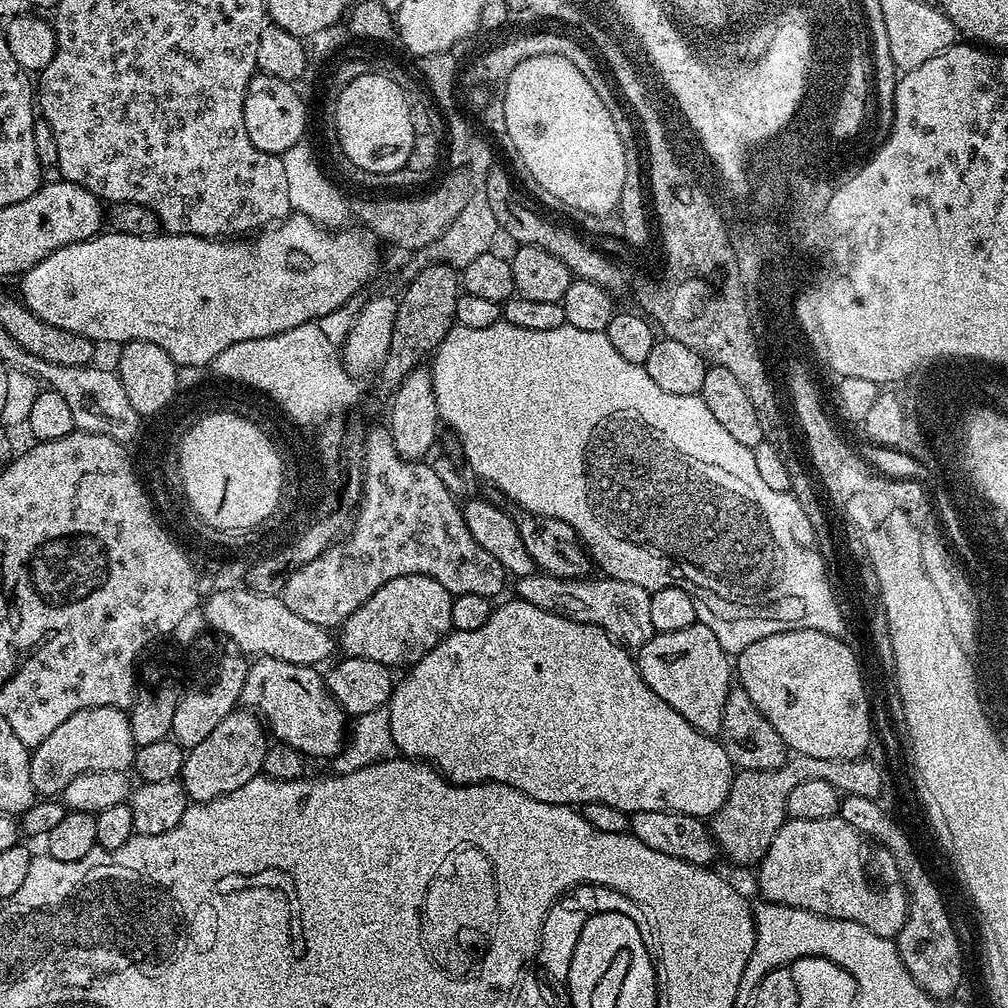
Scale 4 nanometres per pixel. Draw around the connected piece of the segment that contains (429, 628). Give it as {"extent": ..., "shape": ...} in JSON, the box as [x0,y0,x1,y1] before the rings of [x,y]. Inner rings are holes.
{"extent":[338,574,453,666],"shape":[[[410,574],[383,584],[338,628],[338,644],[345,657],[373,659],[389,666],[411,666],[453,631],[450,606],[453,596],[434,578]],[[340,632],[340,636],[339,636]],[[344,648],[344,651],[343,651]]]}

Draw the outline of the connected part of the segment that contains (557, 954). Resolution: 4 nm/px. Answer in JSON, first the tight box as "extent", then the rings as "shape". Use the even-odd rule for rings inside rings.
{"extent":[538,884,640,994],"shape":[[[577,884],[548,907],[548,913],[545,914],[538,933],[538,961],[540,960],[541,968],[539,971],[548,975],[549,982],[561,994],[568,991],[567,975],[570,971],[571,952],[578,943],[582,926],[596,914],[619,912],[633,918],[640,916],[638,906],[633,900],[628,900],[622,894],[604,888],[601,884]]]}

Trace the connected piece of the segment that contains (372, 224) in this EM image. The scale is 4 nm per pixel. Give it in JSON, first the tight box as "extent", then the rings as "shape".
{"extent":[350,170,474,251],"shape":[[[452,170],[452,173],[437,186],[433,192],[420,196],[417,200],[384,200],[377,206],[372,200],[360,200],[350,208],[365,229],[371,230],[385,245],[406,247],[408,251],[418,250],[438,239],[450,226],[458,214],[465,209],[467,200],[472,198],[474,181],[464,170]]]}

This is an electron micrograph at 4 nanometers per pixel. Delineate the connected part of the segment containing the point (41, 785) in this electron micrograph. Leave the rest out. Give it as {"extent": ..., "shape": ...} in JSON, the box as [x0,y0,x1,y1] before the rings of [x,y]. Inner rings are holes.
{"extent":[30,706,136,798],"shape":[[[98,706],[78,710],[78,714],[70,714],[70,718],[66,718],[66,722],[46,738],[46,742],[31,749],[30,782],[41,797],[56,798],[74,778],[78,778],[78,774],[94,770],[128,772],[136,759],[136,750],[125,709]]]}

